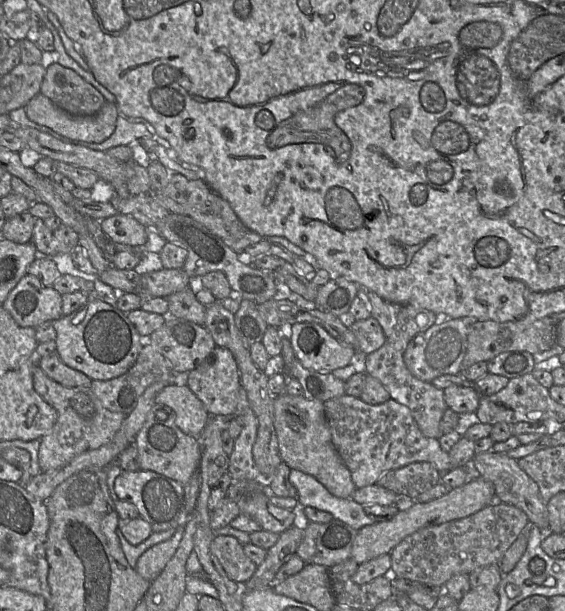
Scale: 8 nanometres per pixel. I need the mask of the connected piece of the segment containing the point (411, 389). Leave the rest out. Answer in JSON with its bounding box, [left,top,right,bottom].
[365,291,448,439]

